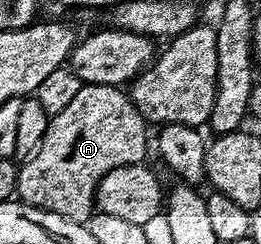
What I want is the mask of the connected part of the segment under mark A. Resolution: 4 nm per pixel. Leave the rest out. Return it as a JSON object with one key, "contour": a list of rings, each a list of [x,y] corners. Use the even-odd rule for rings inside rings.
{"contour":[[[83,84],[75,100],[63,112],[50,117],[39,148],[18,169],[16,197],[26,206],[38,206],[73,222],[88,223],[95,213],[97,185],[103,176],[115,168],[146,161],[145,129],[146,121],[124,89]]]}

